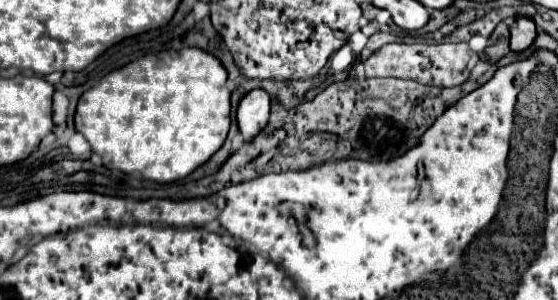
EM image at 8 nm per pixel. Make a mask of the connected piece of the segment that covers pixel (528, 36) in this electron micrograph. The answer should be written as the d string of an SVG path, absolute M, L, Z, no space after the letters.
M517 17L517 21L509 27L509 33L511 33L511 49L523 51L533 43L533 39L537 35L537 27L535 27L533 19Z

